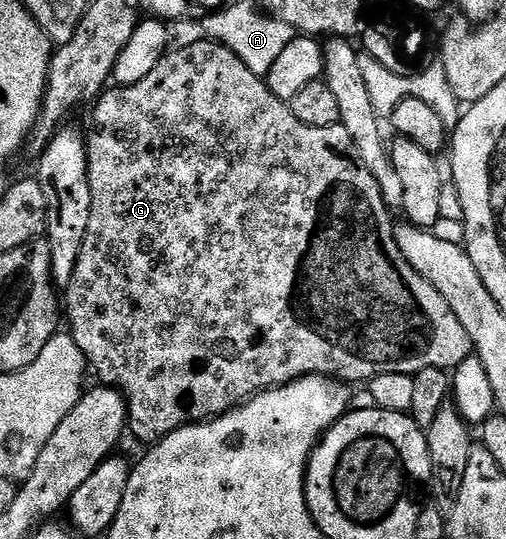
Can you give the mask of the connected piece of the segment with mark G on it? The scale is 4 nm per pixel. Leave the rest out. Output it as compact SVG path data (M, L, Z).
M206 38L195 42L193 46L185 49L168 51L163 61L153 69L141 82L128 84L126 86L111 86L104 91L98 100L94 101L95 113L91 116L91 133L86 133L87 142L87 181L91 187L91 209L89 210L89 230L85 234L85 242L81 246L81 254L77 258L77 270L73 270L71 284L65 289L65 320L71 323L69 335L75 339L77 346L87 358L92 373L100 376L104 385L118 388L127 397L127 411L129 413L129 432L135 435L143 443L150 446L164 440L169 434L173 434L178 428L187 424L201 424L223 416L247 403L252 396L259 395L269 388L280 388L283 384L292 384L303 376L330 376L336 380L352 382L351 380L363 380L369 382L375 376L381 374L401 374L402 376L414 377L415 373L430 368L446 368L453 370L465 358L472 355L473 347L469 334L461 326L457 315L449 308L445 298L435 289L430 282L417 272L406 261L395 237L396 221L391 221L392 209L388 208L383 201L383 195L379 189L377 178L369 174L369 166L361 162L361 154L357 146L353 146L353 138L349 130L341 123L333 126L305 126L305 122L297 122L288 101L277 98L269 90L264 77L253 74L233 50L229 50L224 44L217 44L214 40Z

